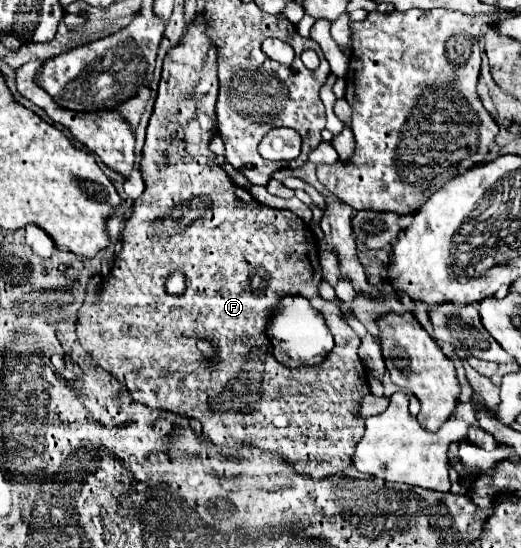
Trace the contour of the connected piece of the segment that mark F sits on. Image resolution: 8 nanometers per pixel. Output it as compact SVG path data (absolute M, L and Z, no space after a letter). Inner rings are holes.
M197 16L197 20L191 26L187 26L179 46L169 50L169 54L163 62L163 76L161 76L161 82L159 82L159 96L155 100L155 110L153 110L153 116L151 116L149 126L147 126L147 140L145 140L143 160L141 160L141 176L143 176L143 182L145 182L145 192L135 202L131 218L125 220L123 248L119 252L119 262L111 268L111 274L105 282L101 282L99 278L93 278L89 282L85 304L79 310L79 322L77 322L79 342L99 366L103 366L113 378L117 378L129 390L129 394L135 402L145 404L149 408L161 408L161 410L169 410L169 412L199 420L201 428L203 428L203 434L213 444L229 446L229 448L241 448L243 444L249 444L249 446L261 448L267 454L281 456L285 462L289 462L293 466L293 470L297 474L303 474L303 476L309 476L309 478L315 478L315 480L333 476L333 474L341 474L351 464L349 458L353 454L353 446L357 446L357 442L361 440L361 434L365 432L363 420L355 418L355 414L359 410L359 402L369 394L367 372L363 368L363 362L357 356L357 348L359 348L361 340L357 338L353 328L341 318L341 312L337 310L337 306L319 296L317 286L321 282L321 266L319 266L315 234L311 232L311 228L299 216L295 216L291 210L277 210L277 208L269 208L269 206L257 202L247 190L233 186L233 182L227 176L223 176L223 180L219 182L219 188L211 186L213 192L209 190L209 194L207 194L209 198L205 196L201 200L201 208L185 208L185 170L187 170L187 176L191 176L197 170L201 172L201 168L205 168L205 166L207 168L217 168L217 166L207 164L213 158L213 154L209 150L209 140L217 132L217 124L213 122L213 116L208 116L198 108L194 95L194 90L197 94L197 88L217 88L217 50L211 44L211 40L207 38L207 24L203 22L201 16ZM173 270L181 270L187 276L187 290L181 296L169 296L165 292L165 280ZM287 294L297 294L297 296L307 298L323 314L325 322L329 324L331 334L335 336L335 348L329 354L329 358L325 358L325 362L321 362L321 366L313 366L313 368L303 368L301 366L297 370L289 370L285 366L279 366L279 362L273 358L273 346L269 346L269 340L265 338L265 326L267 326L267 318L269 318L269 308L275 306ZM199 340L211 340L211 342L217 342L217 346L221 346L221 366L209 366L209 362L205 362L205 358L201 358L201 351L197 347Z

